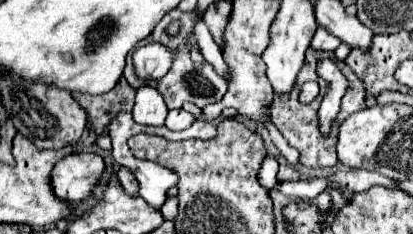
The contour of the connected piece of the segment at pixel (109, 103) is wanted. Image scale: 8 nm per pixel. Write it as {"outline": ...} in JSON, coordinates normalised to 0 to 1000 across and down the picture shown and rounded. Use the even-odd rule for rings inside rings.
{"outline":[[[291,333],[286,359],[266,393],[242,402],[242,410],[174,393],[179,427],[208,470],[213,513],[223,521],[223,547],[228,547],[232,581],[257,564],[262,530],[271,521],[271,504],[286,479],[315,479],[320,470],[324,402],[329,402],[329,385],[300,333]]]}

